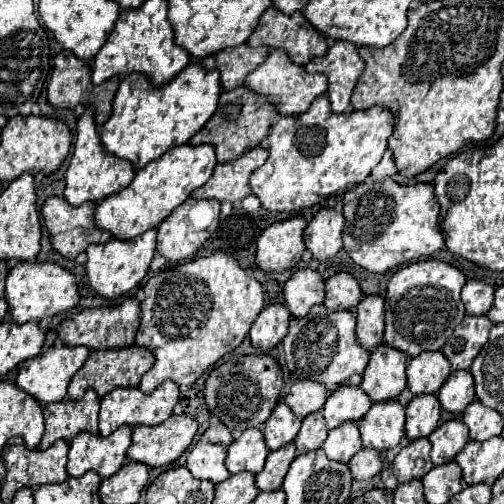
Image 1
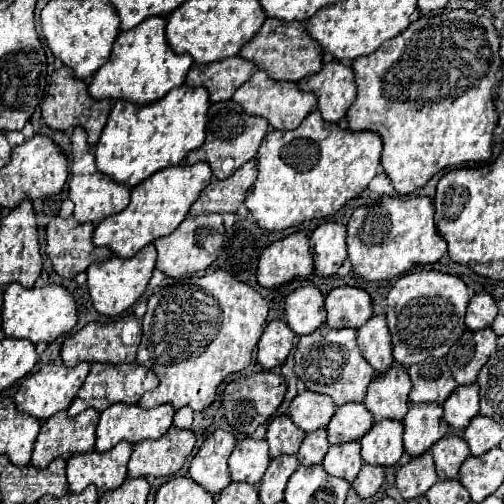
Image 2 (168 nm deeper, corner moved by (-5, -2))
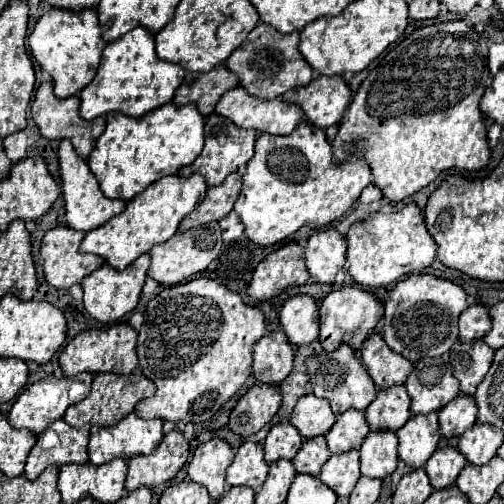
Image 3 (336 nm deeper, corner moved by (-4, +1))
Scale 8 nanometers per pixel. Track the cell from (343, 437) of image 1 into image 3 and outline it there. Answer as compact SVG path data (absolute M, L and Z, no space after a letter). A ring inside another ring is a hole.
M357 451L331 455L319 475L319 479L329 489L333 489L339 497L349 495L353 491L353 487L357 485L359 477L361 477L361 473L359 473L359 453Z

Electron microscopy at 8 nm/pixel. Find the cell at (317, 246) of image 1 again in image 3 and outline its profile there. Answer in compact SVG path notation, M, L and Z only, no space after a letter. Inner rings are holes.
M335 229L315 231L305 247L305 263L311 277L319 283L333 283L345 265L347 241Z

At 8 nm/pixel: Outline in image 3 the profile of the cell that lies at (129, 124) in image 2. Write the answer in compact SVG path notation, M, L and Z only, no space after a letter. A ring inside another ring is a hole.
M167 103L165 107L153 109L139 119L127 117L123 113L109 113L107 127L105 127L103 135L97 139L95 149L91 151L91 155L87 159L87 165L89 165L91 173L97 177L99 187L105 197L129 201L135 195L143 193L145 187L155 183L157 179L161 179L165 175L175 175L181 167L191 165L197 159L197 155L201 153L201 149L203 149L203 117L197 113L197 107L193 107L193 105L177 107L173 103Z

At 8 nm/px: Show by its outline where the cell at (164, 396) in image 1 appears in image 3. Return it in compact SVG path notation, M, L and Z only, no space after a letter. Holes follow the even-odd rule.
M131 413L125 419L121 419L115 427L107 427L107 429L91 427L91 437L89 437L89 445L87 445L89 463L91 465L105 465L115 457L129 461L131 457L137 457L137 455L149 455L159 447L161 439L163 439L161 419L141 421L141 419L137 419L135 413Z

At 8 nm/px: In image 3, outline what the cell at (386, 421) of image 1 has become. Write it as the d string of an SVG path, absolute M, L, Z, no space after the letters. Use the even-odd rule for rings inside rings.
M371 431L359 449L361 473L373 479L389 477L399 463L397 435L393 431Z

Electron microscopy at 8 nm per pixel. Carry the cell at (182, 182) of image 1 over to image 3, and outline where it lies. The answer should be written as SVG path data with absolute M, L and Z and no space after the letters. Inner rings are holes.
M193 173L187 179L179 175L161 177L157 183L149 185L145 193L133 197L133 201L127 203L123 213L119 213L99 229L89 231L83 237L79 249L81 253L93 253L103 257L107 265L121 271L127 265L131 265L139 255L149 253L153 245L171 239L177 233L177 227L183 221L183 217L187 217L193 209L197 209L197 205L205 197L205 191L207 191L205 179L199 173Z

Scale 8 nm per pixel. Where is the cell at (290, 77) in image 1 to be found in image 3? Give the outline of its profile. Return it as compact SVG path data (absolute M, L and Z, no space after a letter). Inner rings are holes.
M241 87L231 89L221 97L215 113L241 129L255 129L269 135L289 135L303 119L301 109L295 105L283 105L281 97L261 101L257 97L249 97Z

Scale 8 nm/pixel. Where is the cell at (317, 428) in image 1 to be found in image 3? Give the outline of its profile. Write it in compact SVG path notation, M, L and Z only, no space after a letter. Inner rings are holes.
M315 437L313 441L305 441L301 445L299 453L293 459L293 465L297 473L319 475L321 467L327 463L329 457L331 457L331 451L327 449L325 437Z

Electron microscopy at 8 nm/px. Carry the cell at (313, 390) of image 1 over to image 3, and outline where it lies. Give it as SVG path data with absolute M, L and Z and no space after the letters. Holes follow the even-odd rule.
M303 395L297 401L289 423L301 433L303 439L313 439L325 435L333 427L335 415L325 399L319 399L315 395Z

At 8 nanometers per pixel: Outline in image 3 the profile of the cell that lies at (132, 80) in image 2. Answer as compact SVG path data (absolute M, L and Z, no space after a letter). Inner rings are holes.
M133 29L121 37L121 41L113 41L103 49L103 57L93 81L79 93L79 115L85 121L93 121L95 117L107 115L111 111L119 111L129 117L141 117L161 105L167 105L173 99L175 89L183 83L185 71L175 65L161 61L155 53L155 39L145 33L145 29Z

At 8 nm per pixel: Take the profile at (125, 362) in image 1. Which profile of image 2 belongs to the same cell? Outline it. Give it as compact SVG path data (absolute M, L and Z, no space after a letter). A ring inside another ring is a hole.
M94 362L92 368L90 368L90 374L86 376L82 388L78 390L72 406L68 408L68 414L70 416L76 416L80 414L82 410L86 408L94 408L98 412L106 410L110 404L116 404L116 402L126 402L126 404L136 404L144 392L152 390L158 386L158 378L156 374L138 364L138 362L130 362L130 364L108 364L108 362Z

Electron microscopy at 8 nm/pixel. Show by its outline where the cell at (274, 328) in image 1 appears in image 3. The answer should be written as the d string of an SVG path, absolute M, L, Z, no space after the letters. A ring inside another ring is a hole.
M283 331L265 335L253 353L253 375L257 383L279 385L293 369L293 345Z

